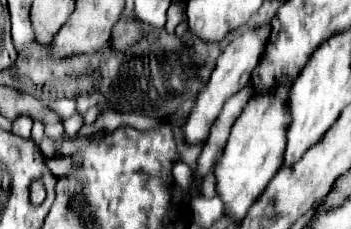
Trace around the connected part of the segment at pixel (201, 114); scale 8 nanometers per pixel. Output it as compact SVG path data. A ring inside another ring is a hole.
M263 24L263 26L255 28L255 30L245 30L241 36L231 40L229 46L221 52L221 56L217 60L217 68L211 74L211 80L199 90L193 112L187 118L187 124L183 126L183 134L185 134L187 144L195 146L203 138L207 138L209 128L215 122L215 118L219 116L225 100L231 98L235 92L239 92L251 80L251 72L255 70L255 64L259 62L259 56L263 56L263 48L265 48L265 44L269 40L269 34L271 34L271 24Z

